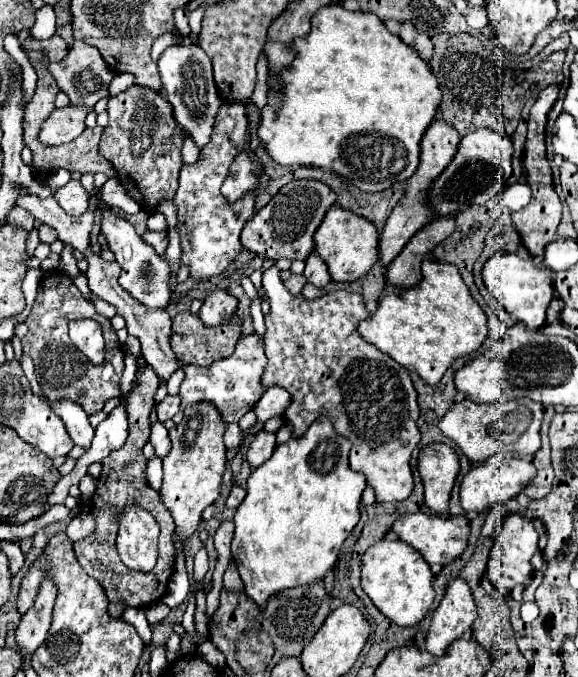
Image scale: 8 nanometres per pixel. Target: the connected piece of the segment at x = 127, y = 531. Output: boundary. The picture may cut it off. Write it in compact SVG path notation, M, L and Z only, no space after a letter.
M126 509L120 517L120 531L116 537L122 563L134 571L152 571L158 561L158 535L158 523L146 509Z

